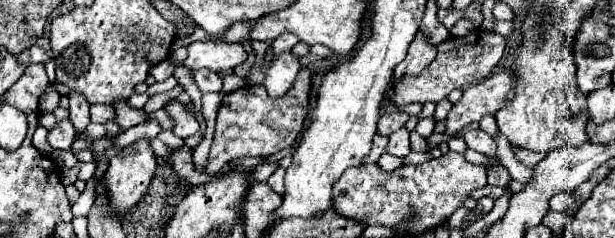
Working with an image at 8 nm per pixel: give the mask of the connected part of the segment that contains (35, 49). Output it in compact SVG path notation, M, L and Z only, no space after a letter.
M31 45L29 49L21 51L19 55L19 61L25 61L25 65L31 65L31 63L45 63L49 59L49 53L41 47L41 45Z

